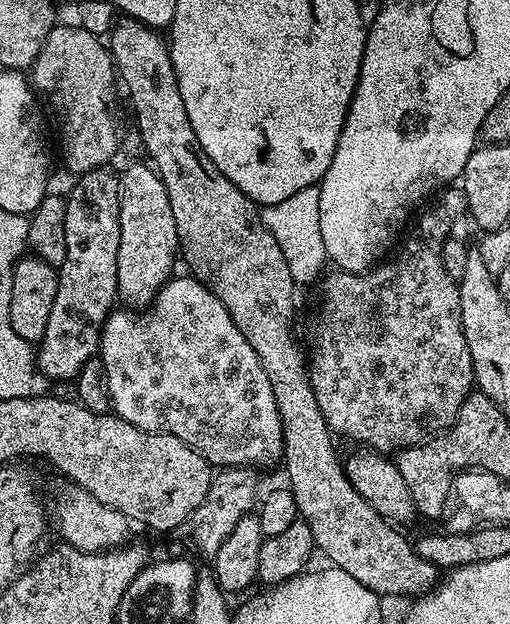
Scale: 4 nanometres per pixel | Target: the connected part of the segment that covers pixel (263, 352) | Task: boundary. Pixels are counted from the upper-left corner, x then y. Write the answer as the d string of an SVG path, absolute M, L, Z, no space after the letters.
M122 18L115 23L108 37L110 55L114 57L117 75L126 83L130 104L134 107L134 120L138 123L138 136L146 147L149 163L168 190L168 202L172 202L172 218L176 218L178 234L182 241L180 252L186 255L186 264L194 279L201 280L228 310L232 322L248 338L248 346L256 350L268 382L272 382L272 394L276 398L278 413L282 419L282 459L286 464L288 487L296 498L298 515L312 532L315 549L329 559L333 567L351 574L352 578L368 587L379 598L386 596L426 595L440 579L440 570L432 562L424 562L416 554L413 543L405 540L395 525L376 512L352 486L346 477L343 461L334 450L335 437L326 425L324 414L316 402L316 394L310 386L308 362L294 345L294 291L296 285L288 262L276 243L276 238L264 226L259 205L247 198L238 187L204 154L192 122L188 122L188 110L184 110L184 98L180 98L180 86L176 82L176 70L172 66L169 43L161 31L149 28L138 20Z

